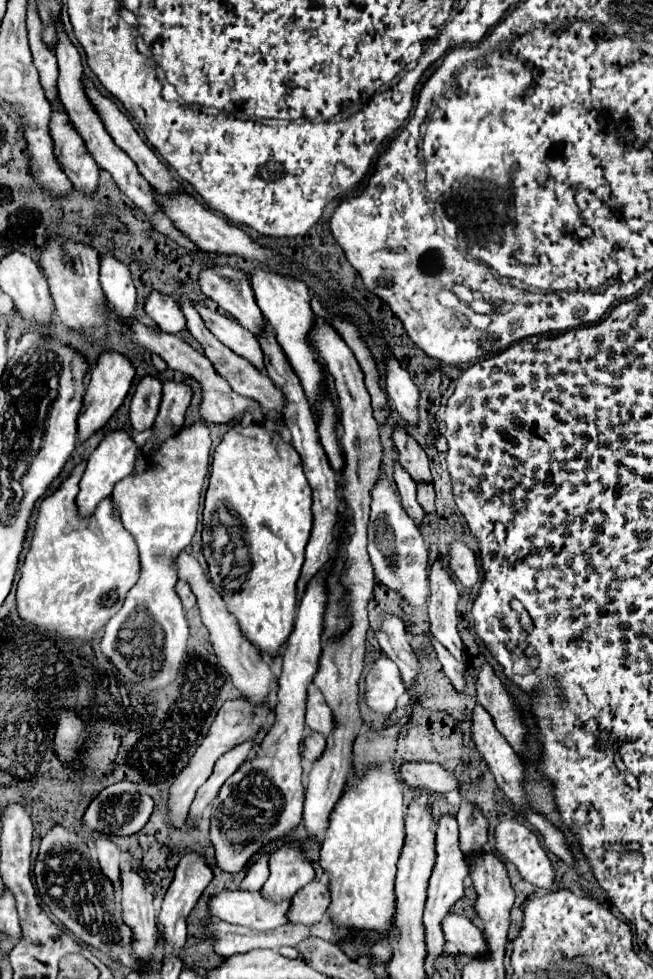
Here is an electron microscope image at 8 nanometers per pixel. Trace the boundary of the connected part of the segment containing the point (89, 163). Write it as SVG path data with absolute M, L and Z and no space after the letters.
M55 114L51 116L51 138L55 144L55 158L73 186L81 192L93 192L99 178L99 166L83 152L83 138L77 132L67 132L63 116Z

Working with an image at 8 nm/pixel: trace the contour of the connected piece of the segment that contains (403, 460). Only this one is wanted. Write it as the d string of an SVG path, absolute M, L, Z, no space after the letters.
M403 426L393 428L393 440L399 450L399 464L403 464L403 468L409 472L409 476L417 484L433 482L425 450L407 434L407 430Z

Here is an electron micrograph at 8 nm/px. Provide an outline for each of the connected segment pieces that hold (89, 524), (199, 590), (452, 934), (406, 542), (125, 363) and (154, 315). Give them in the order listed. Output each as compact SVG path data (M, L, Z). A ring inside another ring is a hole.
M85 460L73 468L71 476L61 482L61 486L47 496L37 512L29 552L19 566L19 582L15 588L17 610L19 616L27 622L39 626L53 626L57 632L65 634L67 638L91 638L93 632L101 630L107 620L123 606L123 596L139 578L139 552L135 540L121 524L121 520L113 514L111 496L101 500L91 516L81 518L77 514L77 492L79 480L85 470Z
M181 552L177 564L179 564L179 578L189 582L189 586L191 586L195 598L197 598L197 606L199 606L199 612L201 612L201 622L205 624L205 628L209 632L209 642L211 642L211 646L215 650L215 656L219 658L221 666L231 674L233 684L245 696L251 696L251 700L263 700L263 696L271 696L271 702L273 702L275 692L277 692L277 678L273 676L273 672L269 668L269 662L265 662L261 650L257 646L253 646L243 636L237 618L227 610L227 604L221 598L221 594L217 590L213 590L213 584L205 576L205 572L201 570L199 562L193 556Z
M447 914L443 918L443 932L445 940L455 944L461 954L467 954L471 958L487 954L487 940L483 938L481 930L475 928L465 916Z
M383 466L377 482L371 490L371 514L369 514L369 542L367 552L373 564L375 580L389 590L397 592L409 606L425 606L429 602L429 578L427 578L427 548L417 524L403 510L399 496L393 490L391 480L385 476Z
M105 350L101 352L101 356L97 358L95 366L91 368L91 382L87 386L87 394L83 400L83 408L79 414L79 442L87 440L93 432L97 432L111 416L113 412L121 406L121 402L125 400L129 388L131 388L131 380L135 376L135 366L129 360L129 356L121 354L121 352L113 352L113 350Z
M151 292L145 300L147 316L163 330L163 332L181 332L185 328L185 314L179 312L179 302L173 296Z

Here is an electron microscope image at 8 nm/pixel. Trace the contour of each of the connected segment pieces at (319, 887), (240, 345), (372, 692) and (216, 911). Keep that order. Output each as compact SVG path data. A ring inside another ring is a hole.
M311 880L305 884L295 896L293 896L293 906L291 906L291 922L325 922L330 920L328 913L331 904L331 894L329 894L329 882L327 880Z
M191 302L191 304L199 312L201 320L207 324L207 328L215 334L215 338L219 338L235 354L251 360L251 364L255 364L259 370L263 368L263 350L259 348L257 338L251 332L247 332L247 328L243 328L239 322L235 322L233 316L211 310L199 302Z
M379 658L373 670L367 674L367 704L377 712L393 712L397 698L405 692L405 684L399 676L399 668L389 658Z
M235 890L235 892L221 892L219 896L215 896L211 902L209 902L209 914L219 918L219 920L225 920L229 924L239 924L239 926L245 926L245 928L253 928L253 930L265 930L265 928L277 928L277 926L283 926L289 922L287 918L287 912L289 912L289 906L291 906L291 900L281 900L281 902L273 902L273 900L267 900L261 892L247 892L247 890Z

